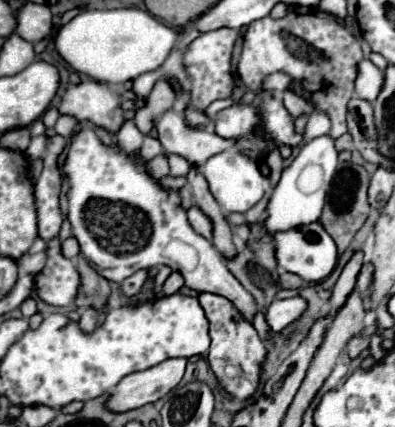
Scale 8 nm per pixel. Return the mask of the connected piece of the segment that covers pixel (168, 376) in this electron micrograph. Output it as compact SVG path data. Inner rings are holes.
M186 357L166 359L150 369L126 375L116 385L116 391L108 401L108 409L130 411L162 399L168 391L172 391L182 381L186 363L188 363Z

